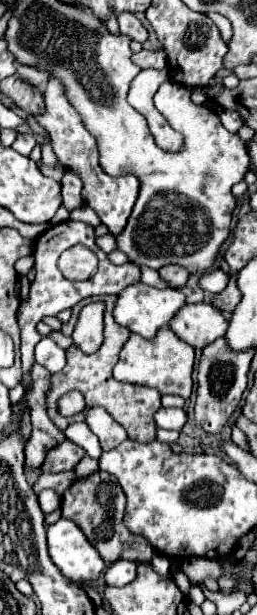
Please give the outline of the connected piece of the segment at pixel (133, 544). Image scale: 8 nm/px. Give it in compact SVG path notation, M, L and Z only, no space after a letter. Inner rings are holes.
M98 471L86 479L76 479L66 491L62 499L62 517L72 519L80 525L80 529L86 533L90 543L98 549L102 559L106 563L114 563L118 559L130 559L138 563L150 563L152 557L156 555L154 547L140 535L134 535L132 531L126 529L122 517L124 517L124 491L118 487L116 479L110 473Z

